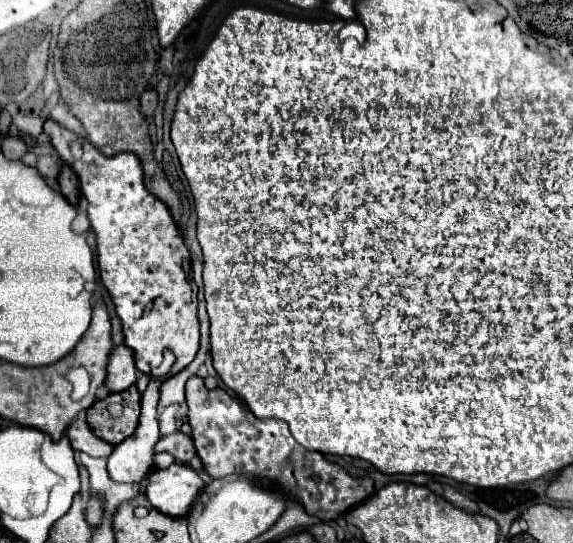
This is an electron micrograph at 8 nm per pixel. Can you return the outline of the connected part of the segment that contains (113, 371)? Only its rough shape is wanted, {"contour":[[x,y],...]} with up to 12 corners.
{"contour":[[126,345],[110,353],[104,385],[120,393],[136,383],[136,365]]}

